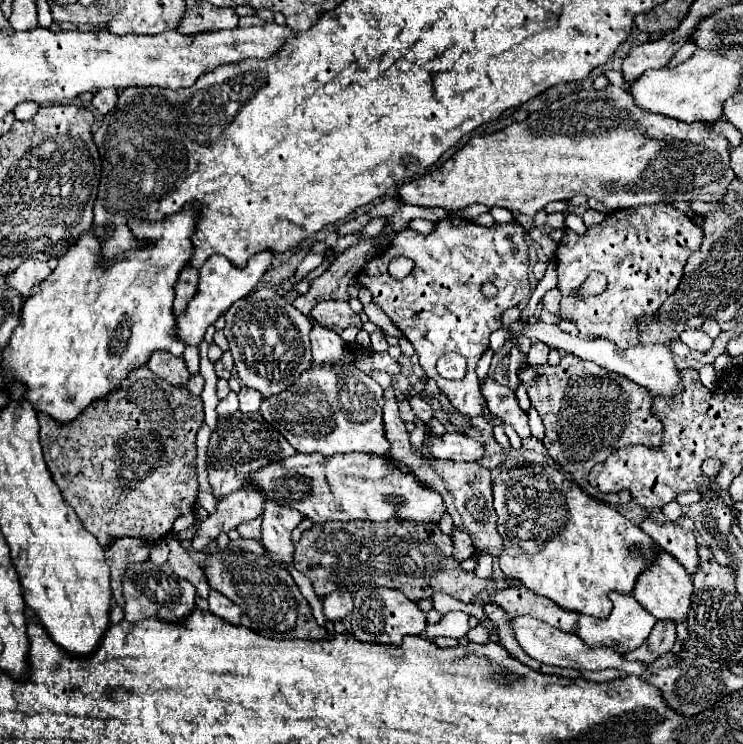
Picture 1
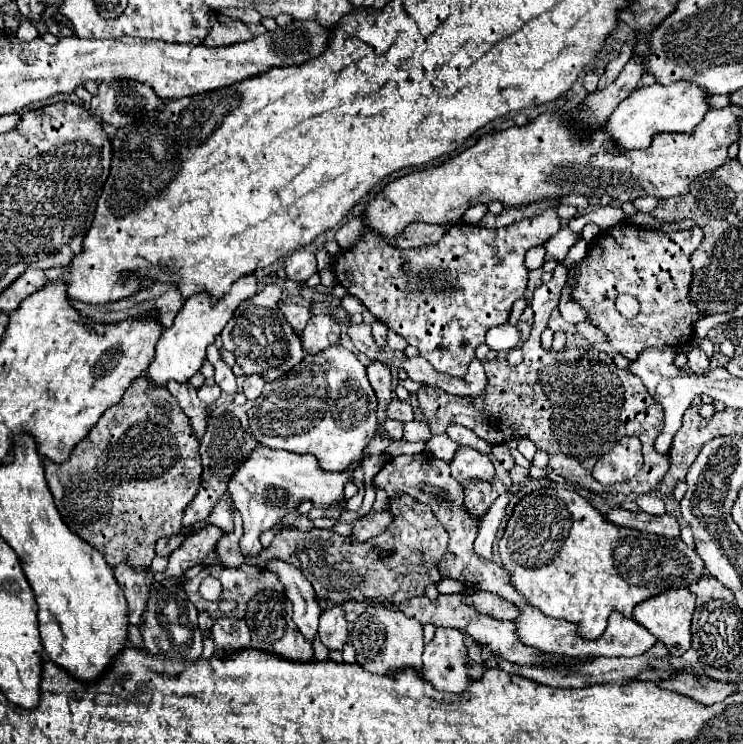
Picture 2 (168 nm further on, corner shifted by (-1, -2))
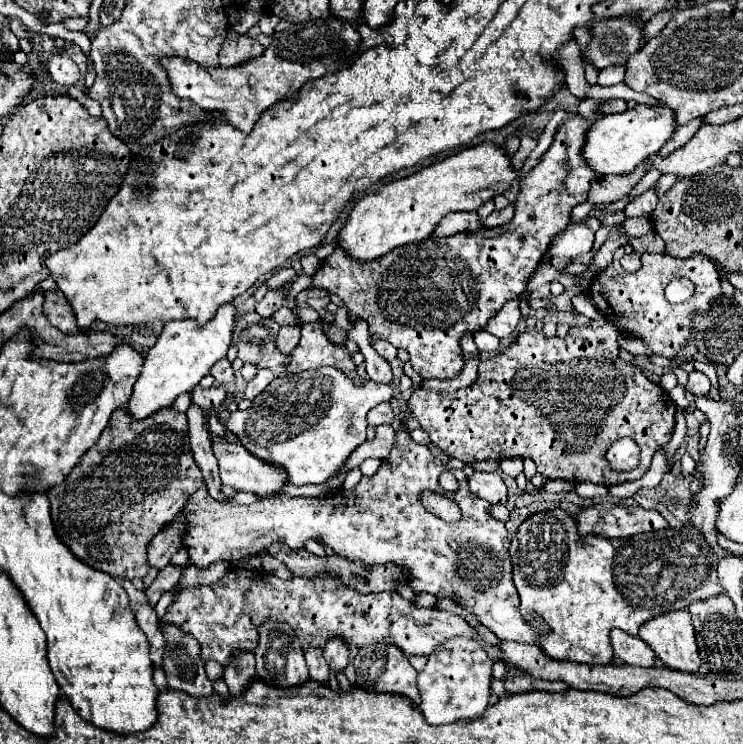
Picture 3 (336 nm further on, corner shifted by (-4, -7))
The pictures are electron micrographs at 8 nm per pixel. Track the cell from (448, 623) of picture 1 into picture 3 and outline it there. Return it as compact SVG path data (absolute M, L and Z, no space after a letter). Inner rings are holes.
M455 637L447 643L445 649L427 657L425 669L417 677L417 687L421 693L421 713L427 723L443 725L457 719L477 719L483 715L489 705L489 687L491 687L491 665L493 661L481 649L477 641Z

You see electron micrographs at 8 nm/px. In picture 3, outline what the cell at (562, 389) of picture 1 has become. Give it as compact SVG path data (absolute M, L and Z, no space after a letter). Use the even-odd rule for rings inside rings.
M599 317L595 321L591 321L589 325L585 327L573 327L565 339L559 339L559 337L553 337L553 339L547 339L541 331L527 331L527 333L519 333L519 337L515 339L515 343L511 347L507 347L505 351L497 353L495 357L487 359L487 361L481 361L479 365L479 379L477 383L473 383L471 387L467 389L459 389L455 393L435 393L435 391L429 391L425 387L421 387L419 391L415 391L407 405L411 407L413 415L417 417L419 425L423 431L429 433L431 441L441 447L447 455L451 457L457 457L465 463L475 463L475 461L483 461L483 459L509 459L509 457L531 457L535 463L537 463L537 471L547 477L547 479L565 479L565 481L571 481L571 483L579 483L579 481L591 481L591 483L599 483L599 485L613 485L613 483L623 483L627 481L635 481L635 479L641 479L647 469L649 469L649 463L651 463L651 457L655 453L657 447L665 445L671 435L673 435L673 427L675 427L675 403L673 399L669 397L667 391L663 391L659 385L651 383L647 377L643 377L643 373L631 365L631 363L625 363L623 359L619 359L619 343L617 343L617 329L613 323L609 323L605 317ZM621 437L631 437L639 443L641 447L641 463L635 471L629 471L629 473L613 473L609 463L605 461L605 453L609 449L609 445Z

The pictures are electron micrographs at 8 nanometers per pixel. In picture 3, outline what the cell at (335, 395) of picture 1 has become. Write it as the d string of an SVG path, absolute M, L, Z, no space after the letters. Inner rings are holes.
M319 367L313 371L299 371L297 375L283 375L273 379L273 383L269 383L269 387L253 399L249 409L231 413L231 417L225 421L225 427L235 433L241 445L259 459L283 465L293 485L325 483L339 471L349 455L367 441L369 409L381 401L389 401L391 395L391 385L377 385L371 379L365 379L363 385L357 385L345 371L337 367Z

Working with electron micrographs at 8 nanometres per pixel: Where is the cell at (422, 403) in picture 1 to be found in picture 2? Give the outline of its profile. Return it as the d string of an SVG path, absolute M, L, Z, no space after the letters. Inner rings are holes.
M392 400L392 402L388 404L386 416L392 418L392 420L400 420L400 422L410 422L410 420L414 420L412 406L410 406L408 402L402 402L402 400Z

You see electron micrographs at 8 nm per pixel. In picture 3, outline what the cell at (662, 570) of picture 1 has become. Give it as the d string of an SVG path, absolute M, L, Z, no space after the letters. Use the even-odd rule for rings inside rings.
M685 609L669 611L657 619L651 619L649 623L643 623L639 627L639 637L649 643L655 655L669 669L695 673L701 665L693 621Z

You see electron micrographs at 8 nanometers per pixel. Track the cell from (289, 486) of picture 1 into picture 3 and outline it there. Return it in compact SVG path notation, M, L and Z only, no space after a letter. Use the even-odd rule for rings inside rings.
M213 437L213 451L215 451L215 457L219 459L221 483L233 487L235 491L245 491L245 493L253 493L263 499L267 497L271 499L271 497L279 497L281 489L289 485L289 477L285 477L283 467L277 467L275 463L265 463L263 459L255 459L255 455L249 453L243 445L227 443L223 439Z

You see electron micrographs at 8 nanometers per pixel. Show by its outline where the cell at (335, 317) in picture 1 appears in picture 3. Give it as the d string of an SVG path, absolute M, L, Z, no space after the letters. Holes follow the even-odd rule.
M319 319L317 323L303 323L301 325L301 341L291 353L291 363L289 363L289 373L297 373L301 369L315 369L323 365L333 365L343 371L360 385L364 378L356 372L353 357L349 355L345 345L337 345L325 335L323 321Z

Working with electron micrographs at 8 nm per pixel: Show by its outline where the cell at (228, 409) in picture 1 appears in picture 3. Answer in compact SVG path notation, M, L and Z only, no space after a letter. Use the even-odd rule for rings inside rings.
M227 359L217 361L217 363L211 367L209 373L211 373L211 375L217 379L217 383L221 383L221 385L235 381L235 371L233 371L233 367L231 367L231 363L229 363Z

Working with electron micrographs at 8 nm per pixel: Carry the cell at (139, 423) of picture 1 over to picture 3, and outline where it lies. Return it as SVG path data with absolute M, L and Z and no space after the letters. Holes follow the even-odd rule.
M125 407L111 415L109 425L103 429L99 441L81 457L77 467L69 477L47 491L51 499L51 517L59 539L87 565L109 573L117 579L143 579L149 573L147 547L149 539L157 535L189 501L189 495L197 491L205 481L201 479L201 469L197 467L189 437L187 437L187 417L185 413L167 407L149 415L149 419L129 419Z

